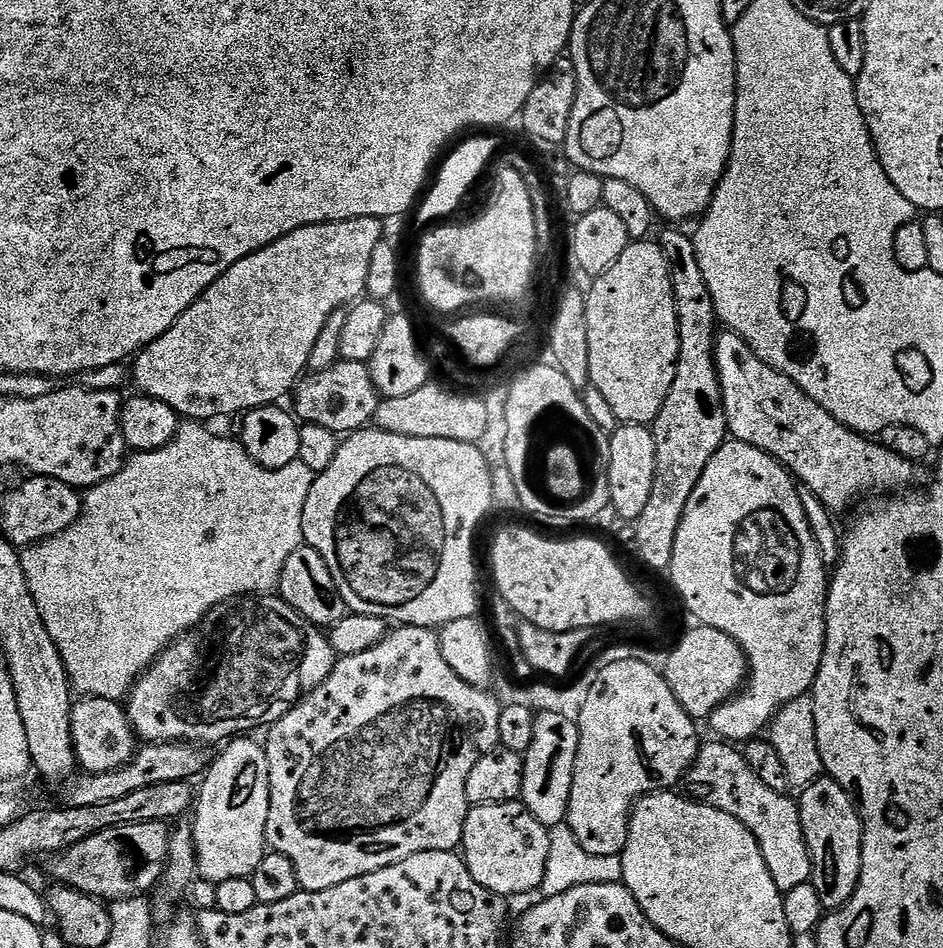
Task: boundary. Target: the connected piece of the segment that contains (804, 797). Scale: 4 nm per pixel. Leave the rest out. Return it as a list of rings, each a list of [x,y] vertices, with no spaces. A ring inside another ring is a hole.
[[[819,778],[799,793],[798,803],[802,830],[812,855],[810,883],[818,890],[825,910],[835,910],[854,894],[862,870],[862,838],[864,821],[853,797],[837,780]]]

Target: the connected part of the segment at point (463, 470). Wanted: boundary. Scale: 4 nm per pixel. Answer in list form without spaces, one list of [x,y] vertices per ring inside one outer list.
[[[372,426],[367,430],[351,433],[341,443],[334,462],[330,462],[330,470],[317,475],[302,514],[303,543],[307,547],[317,548],[325,560],[334,561],[347,591],[352,591],[358,599],[365,600],[368,603],[365,605],[381,604],[384,608],[404,608],[407,604],[412,604],[411,623],[417,628],[436,630],[458,618],[477,615],[476,607],[480,604],[480,596],[476,593],[476,552],[472,549],[472,539],[475,538],[476,527],[483,522],[484,515],[493,511],[493,508],[492,468],[480,446],[446,438],[410,438],[402,434],[381,432],[379,428]]]

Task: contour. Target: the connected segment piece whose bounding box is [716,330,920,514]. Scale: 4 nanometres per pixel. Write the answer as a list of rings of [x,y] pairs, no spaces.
[[[727,330],[721,331],[716,338],[716,373],[720,376],[720,389],[722,390],[722,402],[724,403],[724,413],[726,414],[726,423],[728,423],[728,432],[736,440],[741,440],[741,445],[751,446],[760,449],[761,452],[766,452],[768,455],[773,456],[778,464],[783,464],[793,477],[807,491],[812,492],[820,501],[822,501],[826,507],[828,507],[833,513],[839,514],[848,503],[851,502],[855,496],[860,496],[863,492],[872,492],[875,488],[908,488],[911,484],[916,484],[920,480],[920,472],[915,463],[906,458],[902,458],[898,454],[894,454],[890,449],[885,448],[883,444],[879,442],[873,442],[868,444],[869,437],[859,432],[853,432],[851,428],[848,428],[844,424],[840,424],[834,419],[830,413],[827,412],[822,406],[818,406],[818,402],[814,402],[809,396],[796,385],[793,380],[786,374],[782,374],[776,368],[772,368],[764,360],[760,360],[756,357],[756,351],[746,343],[746,341],[738,335],[737,332],[730,332]]]

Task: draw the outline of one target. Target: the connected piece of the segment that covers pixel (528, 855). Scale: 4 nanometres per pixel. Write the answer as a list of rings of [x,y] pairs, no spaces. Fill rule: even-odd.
[[[519,799],[469,807],[464,823],[462,855],[464,865],[478,886],[486,886],[505,898],[535,893],[546,874],[549,854],[550,829],[538,822]]]

